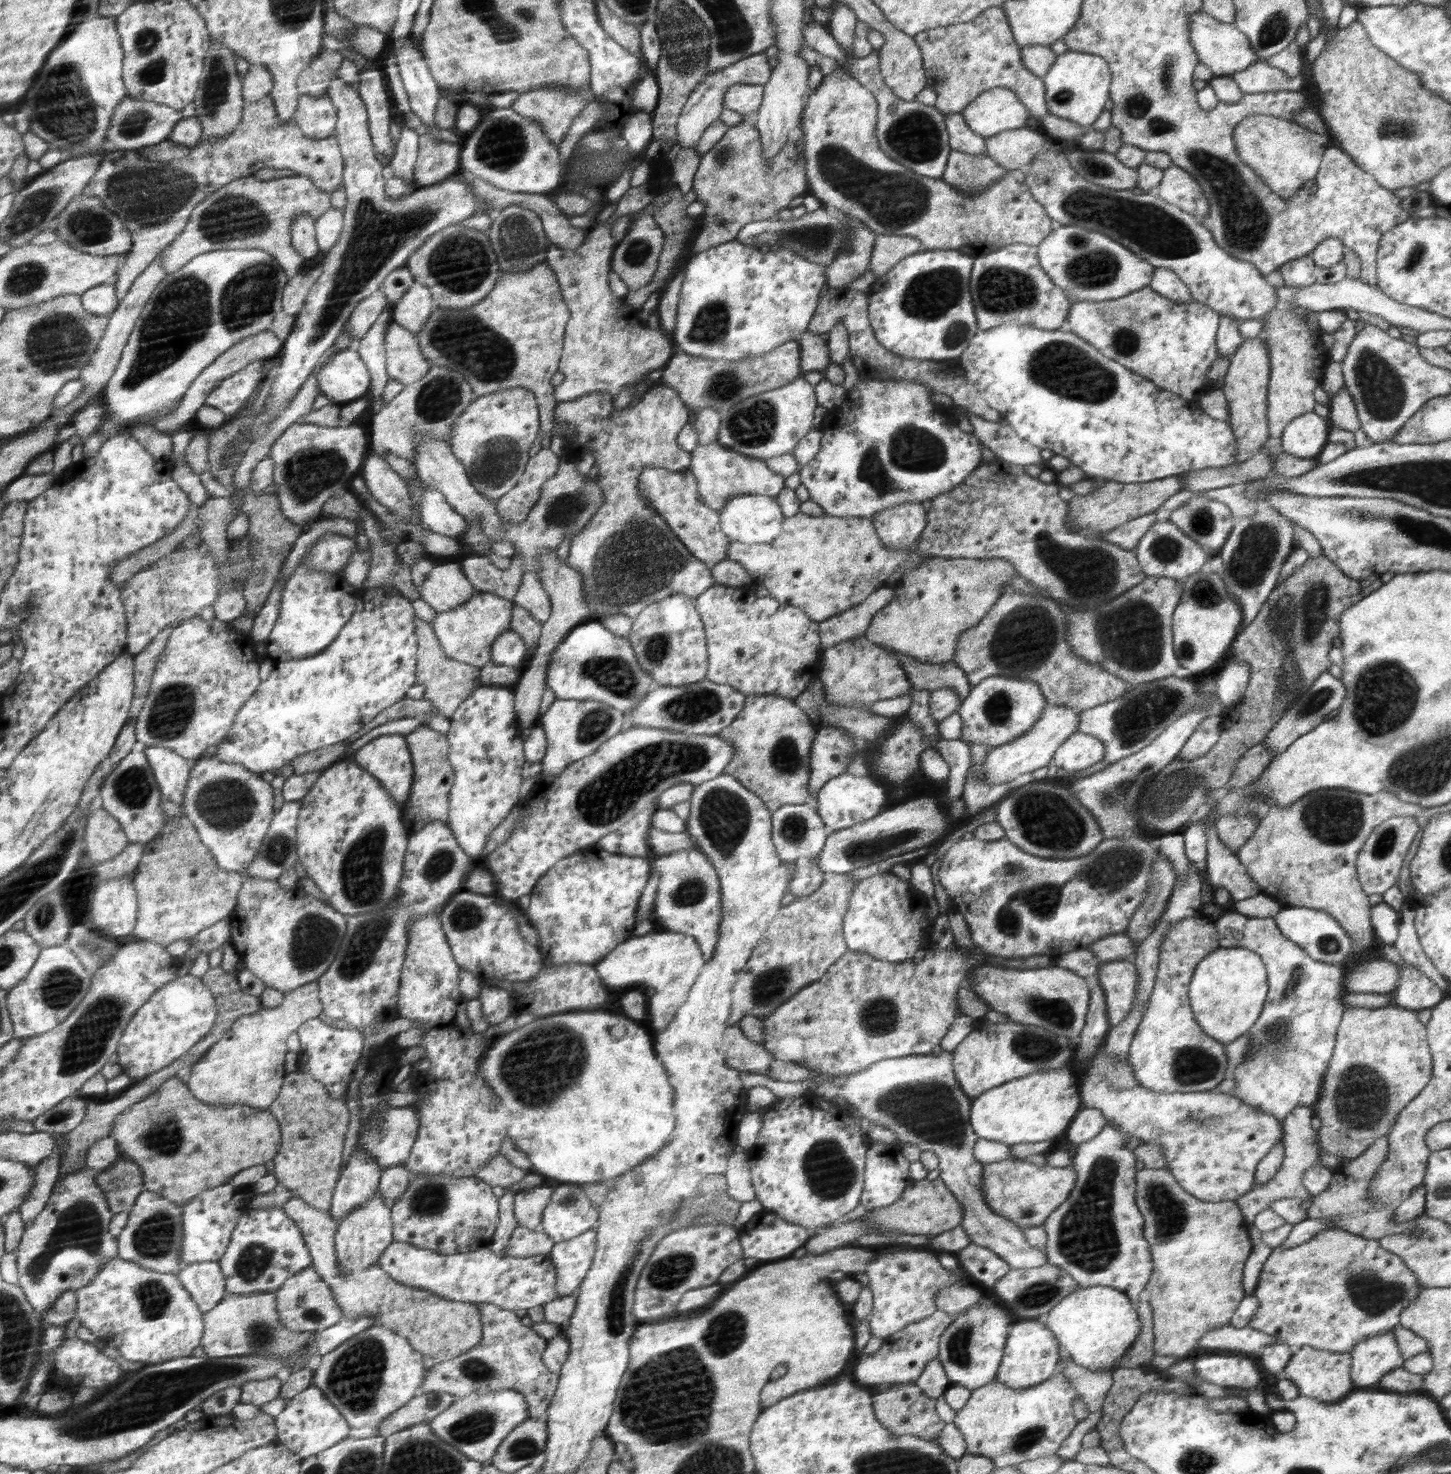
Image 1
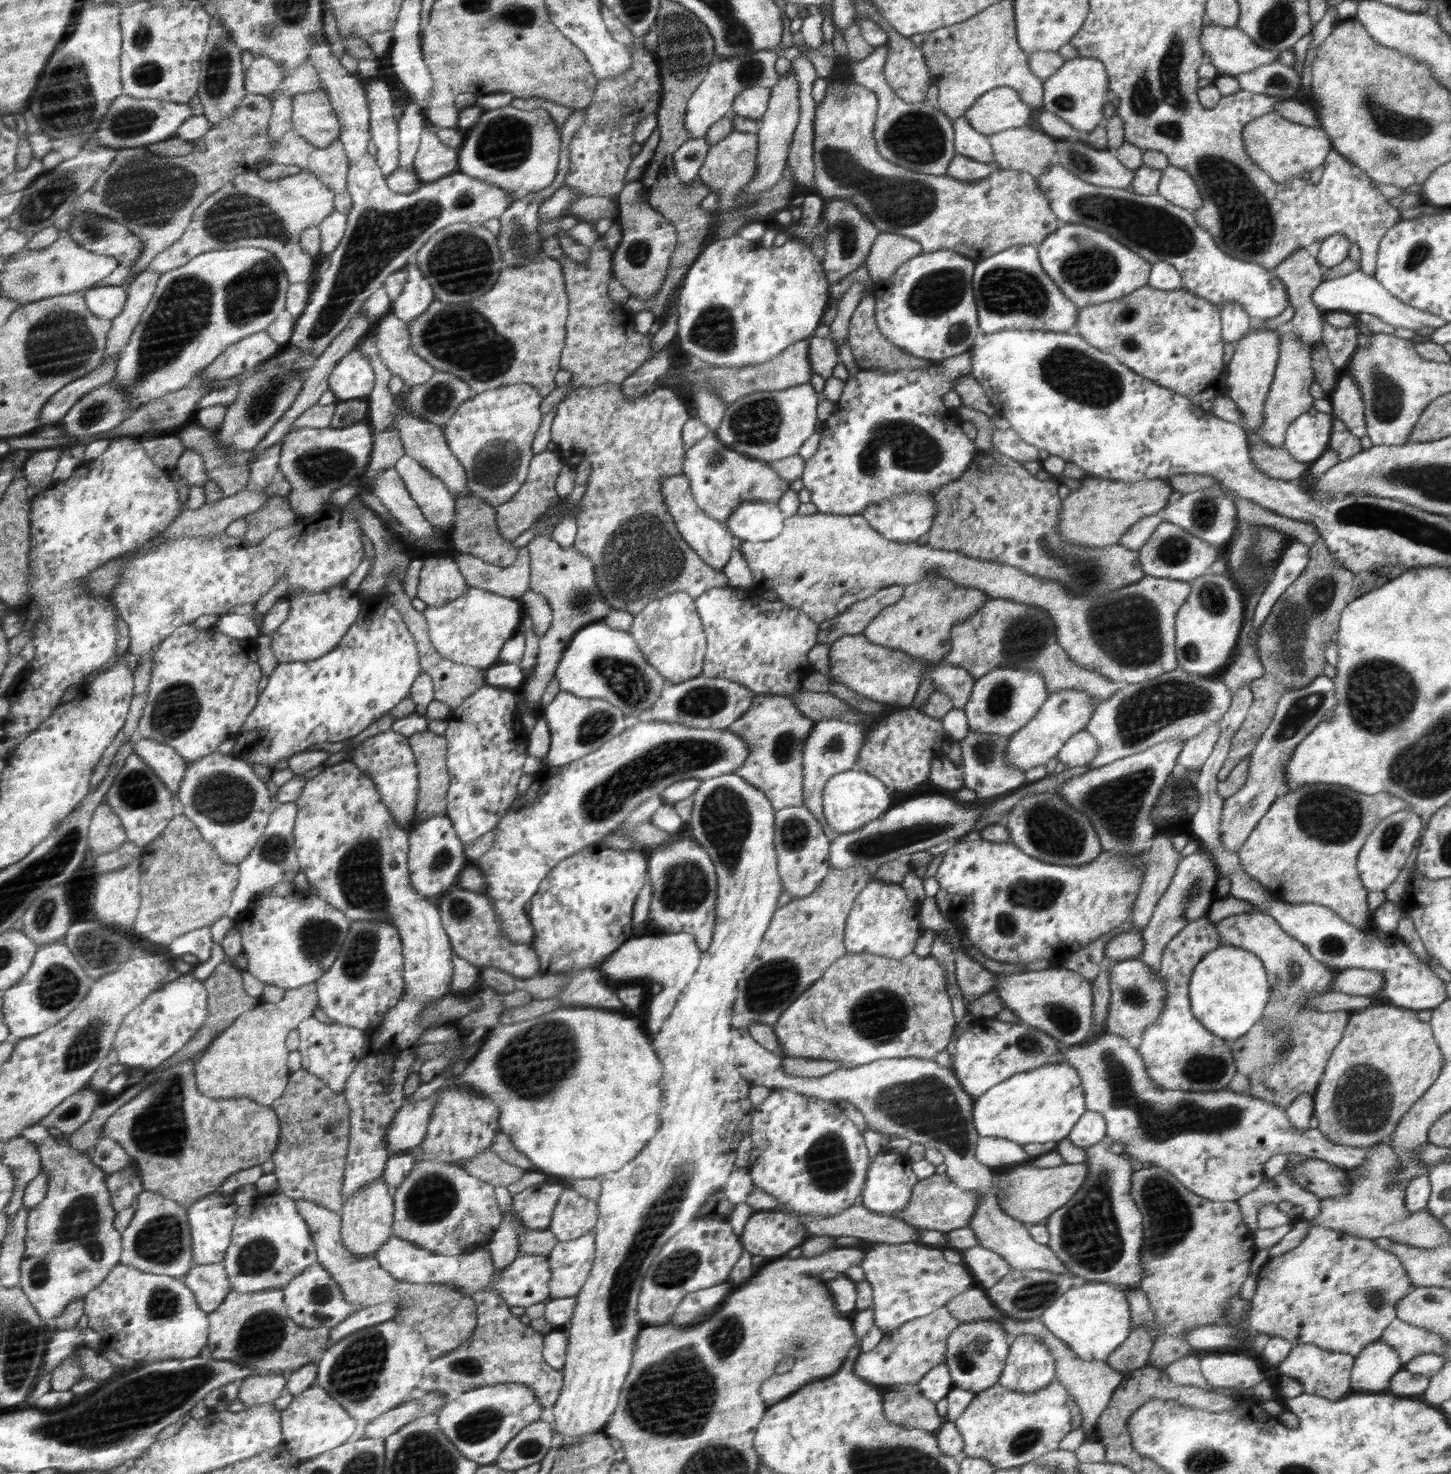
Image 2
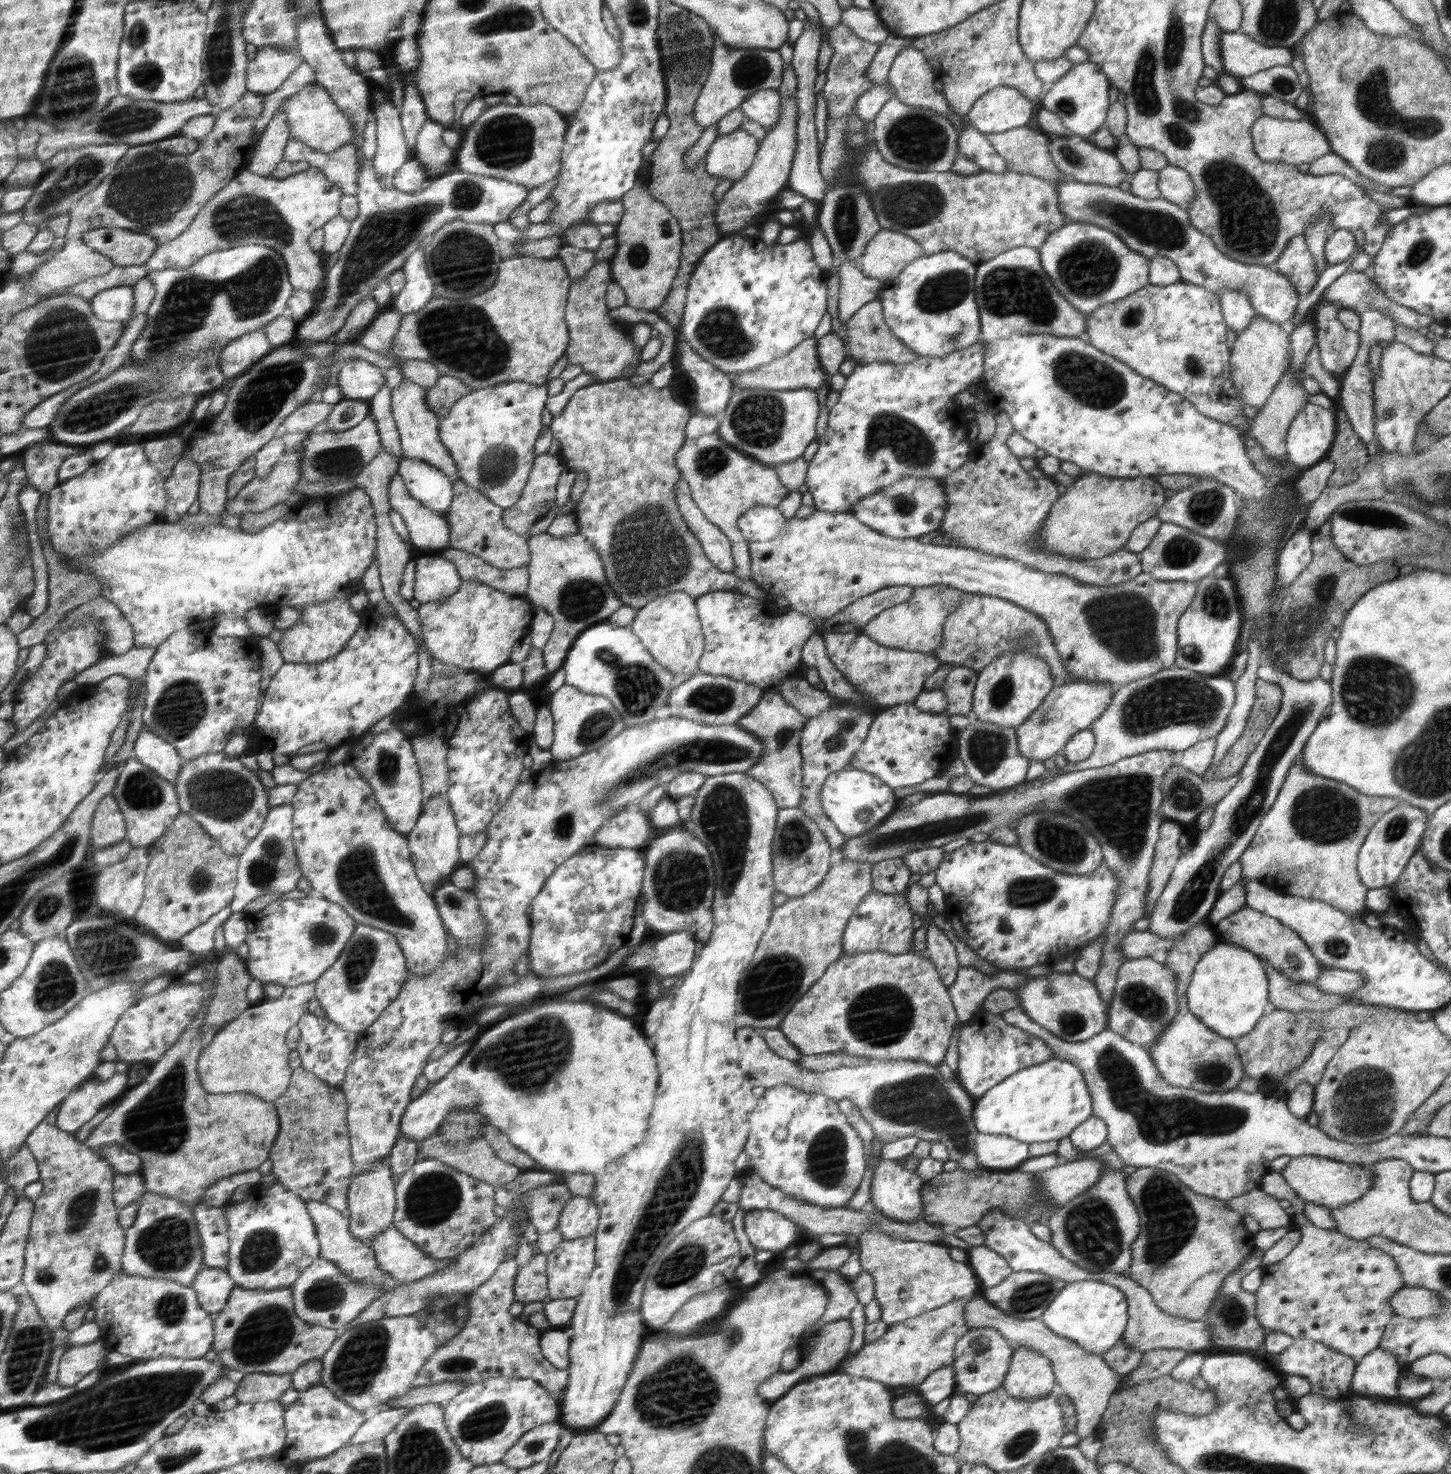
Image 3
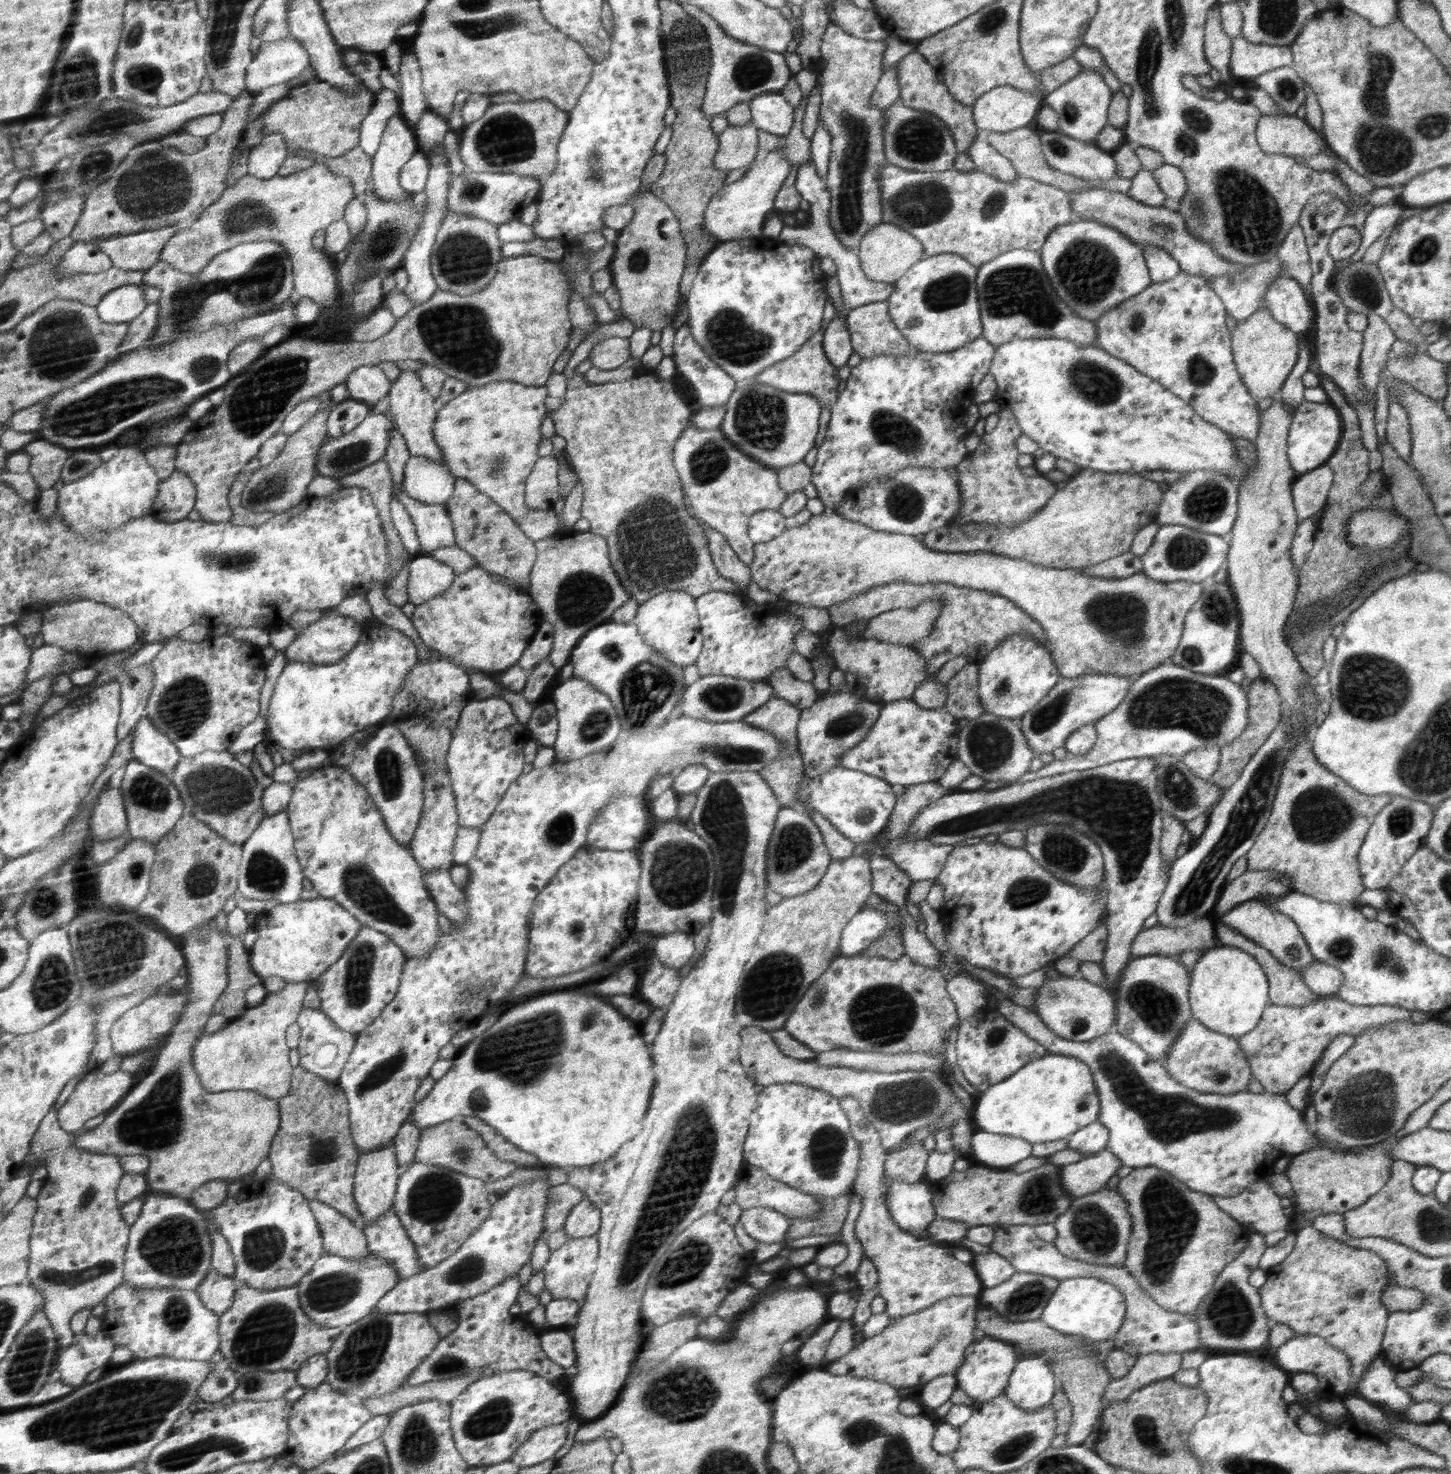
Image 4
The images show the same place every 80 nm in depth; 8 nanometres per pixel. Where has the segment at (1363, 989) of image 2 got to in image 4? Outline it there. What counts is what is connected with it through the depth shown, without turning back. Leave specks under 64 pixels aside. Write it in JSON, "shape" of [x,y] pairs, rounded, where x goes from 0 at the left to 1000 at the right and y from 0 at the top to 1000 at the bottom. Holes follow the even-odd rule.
{"shape":[[[906,651],[897,658],[896,664],[900,666],[905,674],[919,676],[926,667],[926,662],[922,657],[913,653]]]}

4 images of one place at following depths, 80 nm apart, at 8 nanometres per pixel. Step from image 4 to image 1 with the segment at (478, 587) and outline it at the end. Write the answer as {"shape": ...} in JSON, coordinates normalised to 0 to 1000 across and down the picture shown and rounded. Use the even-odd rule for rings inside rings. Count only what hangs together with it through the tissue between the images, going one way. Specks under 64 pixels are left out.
{"shape":[[[327,401],[321,410],[309,415],[301,415],[301,419],[298,421],[298,428],[307,444],[313,448],[331,453],[338,448],[339,436],[345,429],[350,428],[353,425],[354,411],[354,407],[343,404],[343,402]]]}

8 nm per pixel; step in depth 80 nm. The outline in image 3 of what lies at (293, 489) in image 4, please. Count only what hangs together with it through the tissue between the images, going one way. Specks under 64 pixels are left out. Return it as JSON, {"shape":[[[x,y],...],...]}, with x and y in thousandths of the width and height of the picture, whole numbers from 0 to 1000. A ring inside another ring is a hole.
{"shape":[[[209,299],[203,303],[196,303],[196,308],[192,311],[191,315],[185,323],[181,324],[175,324],[170,330],[166,331],[164,336],[161,339],[159,339],[156,343],[156,346],[163,350],[166,350],[169,347],[177,348],[187,345],[190,343],[198,343],[201,344],[209,339],[210,335],[203,334],[201,330],[207,326],[207,320],[206,316],[207,315],[207,307],[209,306]]]}

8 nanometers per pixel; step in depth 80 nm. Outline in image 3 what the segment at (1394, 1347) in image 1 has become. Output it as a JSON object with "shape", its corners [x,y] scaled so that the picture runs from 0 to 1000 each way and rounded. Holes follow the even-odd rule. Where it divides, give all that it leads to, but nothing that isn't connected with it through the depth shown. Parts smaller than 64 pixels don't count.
{"shape":[[[950,913],[935,926],[931,942],[941,948],[967,951],[963,938],[966,931],[962,919]]]}

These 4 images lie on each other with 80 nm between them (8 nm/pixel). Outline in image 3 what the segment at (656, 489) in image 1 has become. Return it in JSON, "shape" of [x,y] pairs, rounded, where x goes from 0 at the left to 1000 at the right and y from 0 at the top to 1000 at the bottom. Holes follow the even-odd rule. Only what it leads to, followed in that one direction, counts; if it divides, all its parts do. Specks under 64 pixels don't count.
{"shape":[[[469,324],[465,328],[465,334],[467,334],[467,345],[470,351],[481,366],[486,377],[498,388],[504,389],[507,381],[502,364],[495,358],[495,356],[488,353],[486,348],[478,342],[477,334],[472,326]]]}

